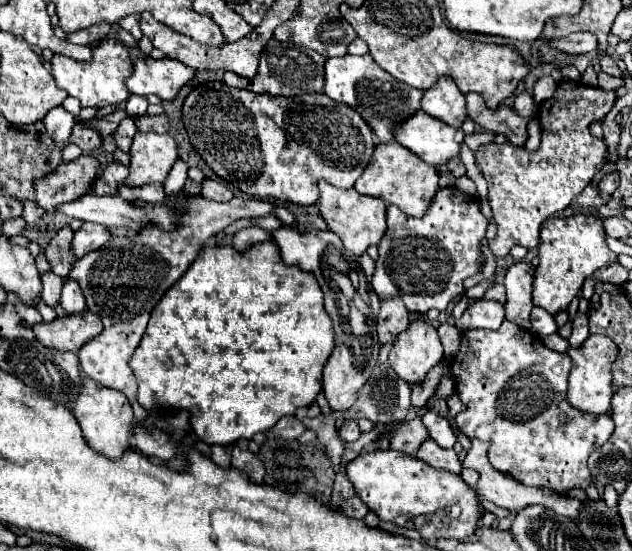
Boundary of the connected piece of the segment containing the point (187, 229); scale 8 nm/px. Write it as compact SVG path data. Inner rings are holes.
M198 195L198 199L194 199L194 211L186 215L186 223L182 223L178 231L166 233L158 231L158 227L152 227L150 231L140 231L134 239L126 237L126 251L94 251L80 257L68 277L82 287L88 311L100 315L104 323L102 335L98 335L98 339L92 339L92 343L86 343L82 351L78 351L82 373L94 379L100 387L116 389L130 401L136 401L138 385L128 361L140 345L154 305L188 271L202 245L210 237L224 231L236 219L264 217L268 213L274 213L274 209L274 203L262 199L234 197L228 203L218 203Z

